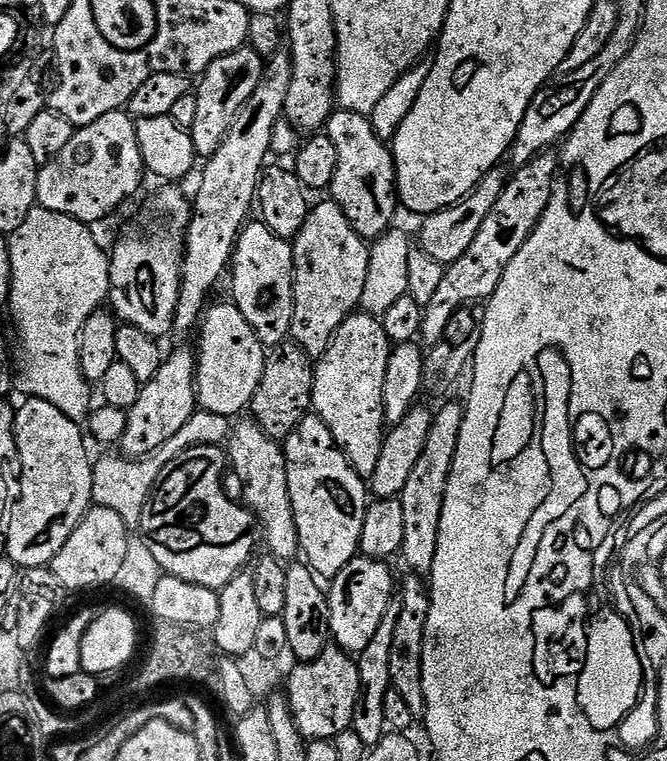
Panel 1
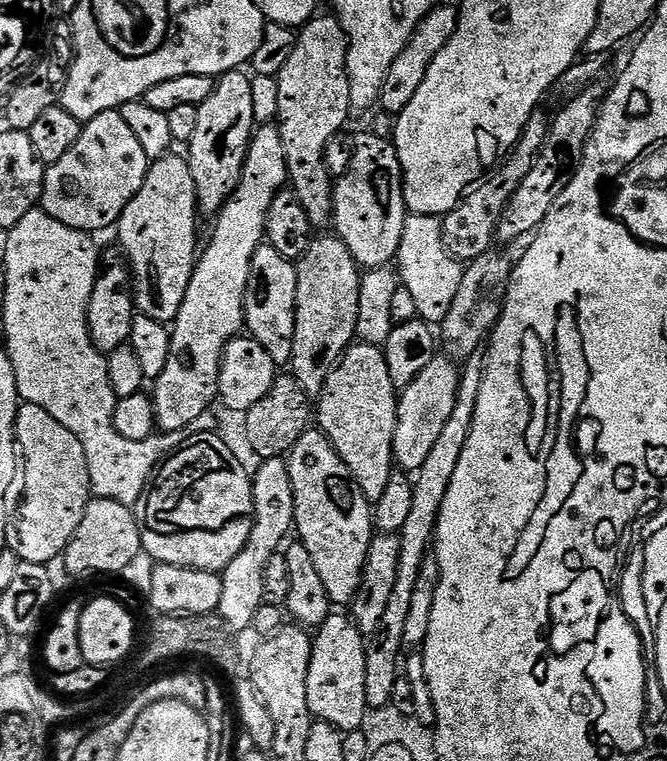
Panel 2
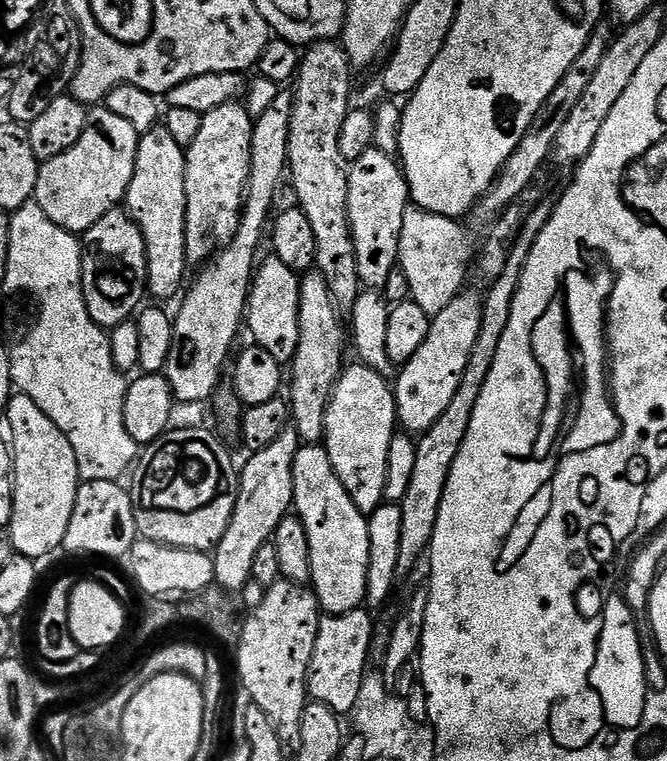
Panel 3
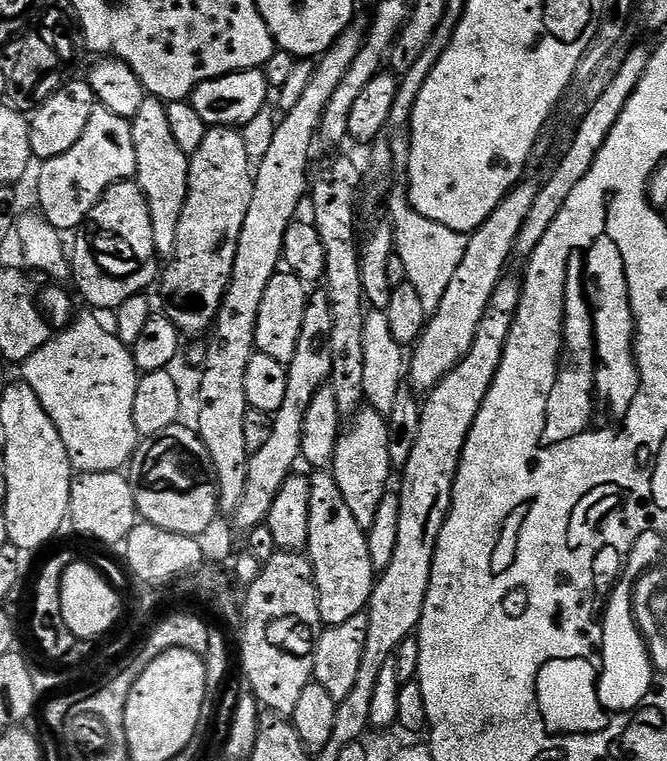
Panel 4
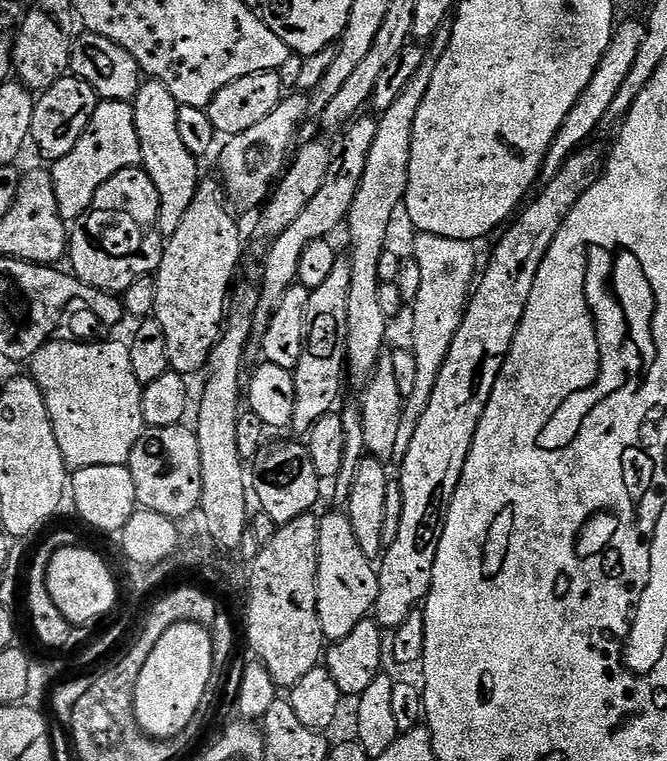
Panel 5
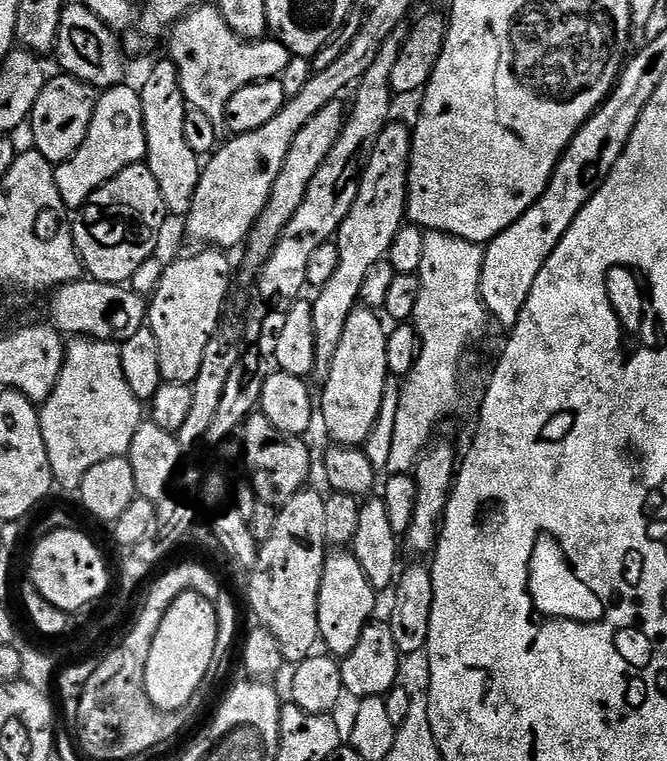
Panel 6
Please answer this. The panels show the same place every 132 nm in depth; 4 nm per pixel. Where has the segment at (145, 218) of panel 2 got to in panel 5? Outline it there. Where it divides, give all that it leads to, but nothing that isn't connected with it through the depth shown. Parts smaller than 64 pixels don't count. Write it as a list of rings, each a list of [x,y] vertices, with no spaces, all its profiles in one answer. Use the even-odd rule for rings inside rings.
[[[148,78],[136,91],[135,100],[131,101],[134,110],[134,126],[138,130],[138,142],[140,143],[140,164],[150,174],[154,187],[158,190],[158,226],[160,235],[167,238],[178,230],[182,223],[182,217],[190,202],[194,202],[194,194],[198,190],[202,173],[198,165],[197,157],[182,146],[182,137],[178,135],[178,110],[181,105],[162,86],[162,82]]]

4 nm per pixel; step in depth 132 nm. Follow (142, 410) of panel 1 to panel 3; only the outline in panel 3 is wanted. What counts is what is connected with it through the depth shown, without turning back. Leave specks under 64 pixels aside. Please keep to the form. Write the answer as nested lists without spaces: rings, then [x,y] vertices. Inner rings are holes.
[[[286,90],[286,92],[280,92],[264,109],[261,110],[260,116],[255,117],[252,126],[252,141],[250,142],[250,174],[248,175],[248,190],[244,194],[244,206],[240,210],[240,221],[238,222],[238,234],[234,234],[234,238],[230,243],[228,243],[221,252],[217,252],[207,264],[203,265],[199,269],[200,272],[196,276],[196,281],[189,283],[187,285],[186,291],[183,293],[182,299],[179,301],[180,309],[174,312],[174,319],[172,322],[172,329],[174,330],[174,342],[170,346],[170,358],[168,359],[168,365],[164,367],[163,375],[168,377],[170,386],[172,387],[172,395],[177,401],[180,400],[184,404],[200,404],[203,400],[211,401],[215,397],[218,389],[221,387],[222,381],[220,381],[220,375],[224,372],[224,363],[229,360],[233,355],[232,343],[236,340],[236,335],[239,334],[240,328],[242,332],[242,325],[246,320],[246,309],[248,306],[248,294],[252,291],[252,278],[258,267],[258,255],[256,256],[256,251],[260,248],[260,242],[262,236],[266,234],[266,227],[269,225],[270,217],[273,215],[274,207],[272,208],[272,203],[276,200],[276,191],[280,188],[280,179],[285,179],[286,173],[288,171],[288,135],[290,134],[290,118],[292,117],[292,92]]]

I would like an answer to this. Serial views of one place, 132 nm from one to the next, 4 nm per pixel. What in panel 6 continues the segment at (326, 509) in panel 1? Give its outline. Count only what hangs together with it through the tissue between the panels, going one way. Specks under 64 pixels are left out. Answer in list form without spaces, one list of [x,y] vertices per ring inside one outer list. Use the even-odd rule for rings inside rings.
[[[336,550],[325,559],[322,586],[318,590],[318,626],[323,647],[331,655],[343,658],[358,646],[362,630],[373,619],[372,611],[376,608],[377,589],[370,586],[362,566],[348,550]]]

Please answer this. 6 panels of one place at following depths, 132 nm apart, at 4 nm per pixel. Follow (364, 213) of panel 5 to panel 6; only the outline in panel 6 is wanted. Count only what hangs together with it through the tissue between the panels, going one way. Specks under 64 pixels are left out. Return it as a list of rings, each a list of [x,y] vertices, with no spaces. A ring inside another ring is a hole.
[[[357,306],[350,318],[346,318],[338,354],[334,354],[328,377],[322,382],[324,393],[318,396],[318,412],[324,415],[324,428],[340,446],[362,446],[367,442],[378,422],[384,391],[390,383],[386,362],[389,329],[376,316],[379,315],[373,309]]]

